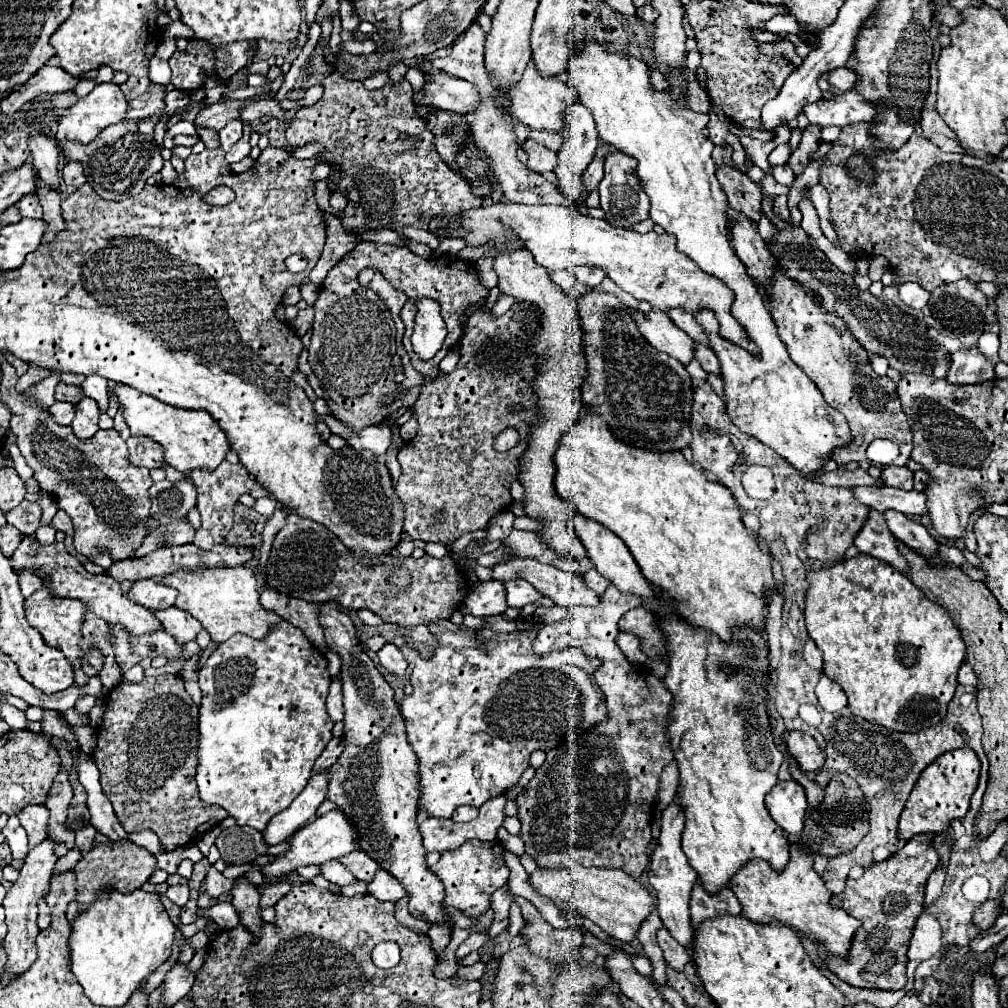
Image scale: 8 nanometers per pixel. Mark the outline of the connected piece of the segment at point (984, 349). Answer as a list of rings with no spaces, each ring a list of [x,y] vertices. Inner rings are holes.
[[[984,333],[980,339],[978,339],[978,351],[986,357],[986,359],[992,359],[996,361],[998,359],[998,335],[994,333]]]

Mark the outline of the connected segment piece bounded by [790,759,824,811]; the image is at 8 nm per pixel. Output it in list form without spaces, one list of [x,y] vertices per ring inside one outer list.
[[[790,759],[790,773],[792,773],[792,779],[796,779],[802,787],[804,787],[804,791],[806,791],[806,799],[808,799],[808,811],[812,811],[820,801],[822,801],[822,789],[812,781],[812,777],[808,777],[808,775],[804,775],[800,769],[798,769],[798,763],[794,761],[794,759]]]

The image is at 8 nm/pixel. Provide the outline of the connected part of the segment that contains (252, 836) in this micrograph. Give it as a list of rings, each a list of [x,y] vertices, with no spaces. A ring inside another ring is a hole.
[[[240,825],[224,829],[216,839],[216,847],[228,865],[252,863],[260,855],[266,855],[270,849],[260,831]]]

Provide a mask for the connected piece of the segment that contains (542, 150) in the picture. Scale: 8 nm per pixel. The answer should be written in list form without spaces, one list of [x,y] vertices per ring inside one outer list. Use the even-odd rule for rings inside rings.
[[[526,139],[526,143],[522,145],[524,153],[526,153],[526,169],[534,171],[534,173],[546,173],[552,171],[558,163],[558,153],[546,149],[544,145],[536,143],[534,139]]]

